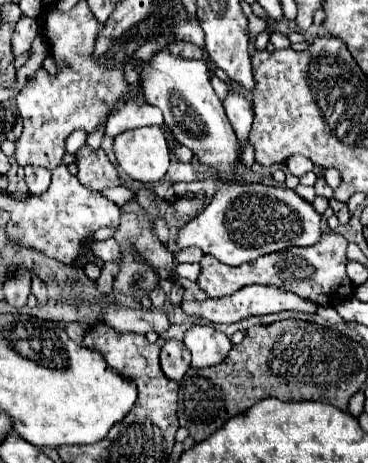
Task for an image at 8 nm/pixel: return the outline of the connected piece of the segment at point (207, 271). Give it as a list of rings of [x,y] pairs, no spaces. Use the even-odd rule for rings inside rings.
[[[324,233],[322,239],[316,243],[316,245],[310,245],[310,247],[290,247],[290,249],[284,249],[280,253],[270,253],[270,255],[264,255],[260,259],[256,259],[254,263],[242,263],[240,267],[230,267],[230,265],[224,265],[220,263],[216,257],[212,255],[204,255],[200,265],[202,265],[202,273],[200,273],[200,279],[198,279],[198,285],[200,289],[206,291],[208,297],[224,297],[224,295],[232,295],[234,291],[246,287],[246,285],[274,285],[274,287],[280,287],[280,289],[286,289],[286,291],[294,291],[296,295],[300,297],[306,297],[318,305],[336,305],[344,299],[348,299],[352,295],[352,281],[348,279],[346,275],[346,245],[348,241],[338,235],[338,233]]]

